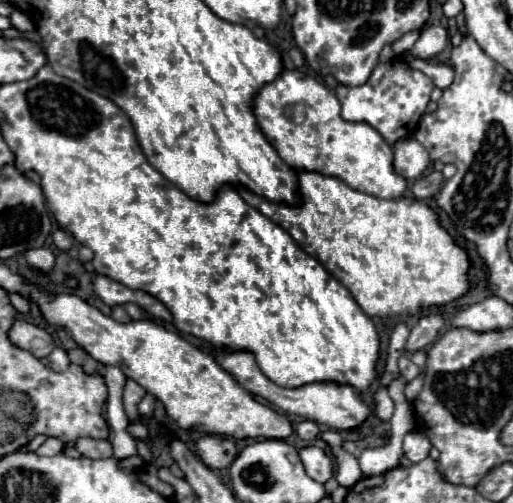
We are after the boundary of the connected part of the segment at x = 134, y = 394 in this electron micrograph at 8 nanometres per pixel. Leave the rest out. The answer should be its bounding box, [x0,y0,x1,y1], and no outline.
[124,380,146,423]

